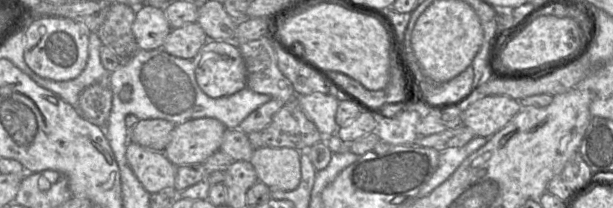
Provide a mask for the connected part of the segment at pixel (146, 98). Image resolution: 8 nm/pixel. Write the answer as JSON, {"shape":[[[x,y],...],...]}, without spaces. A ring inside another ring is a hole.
{"shape":[[[162,48],[154,50],[139,49],[132,58],[127,61],[121,61],[120,65],[109,74],[109,84],[112,90],[112,108],[108,124],[105,128],[105,135],[113,151],[121,174],[121,187],[123,181],[122,167],[126,171],[124,163],[128,163],[126,157],[127,145],[129,143],[129,130],[125,124],[125,118],[129,114],[137,116],[140,120],[145,119],[165,119],[175,125],[185,123],[189,120],[198,118],[215,118],[222,122],[227,129],[238,128],[240,123],[253,111],[267,103],[270,96],[266,94],[256,93],[249,88],[244,89],[230,95],[220,98],[211,98],[206,95],[199,87],[194,73],[194,63],[191,59],[184,59],[168,54]],[[125,85],[132,88],[131,99],[128,102],[122,102],[119,93]]]}

